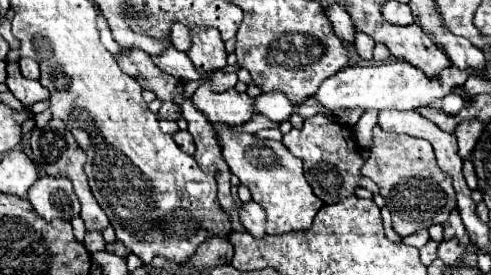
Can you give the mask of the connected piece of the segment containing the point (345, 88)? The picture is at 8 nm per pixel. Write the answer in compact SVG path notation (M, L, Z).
M391 61L383 65L369 65L369 67L347 67L337 75L329 77L319 91L313 95L317 103L321 103L329 113L347 111L347 109L361 109L361 111L381 111L381 109L417 109L421 105L431 105L435 99L449 95L449 91L457 85L463 85L471 71L461 71L457 67L445 69L437 79L429 79L425 73L409 65L407 61Z

